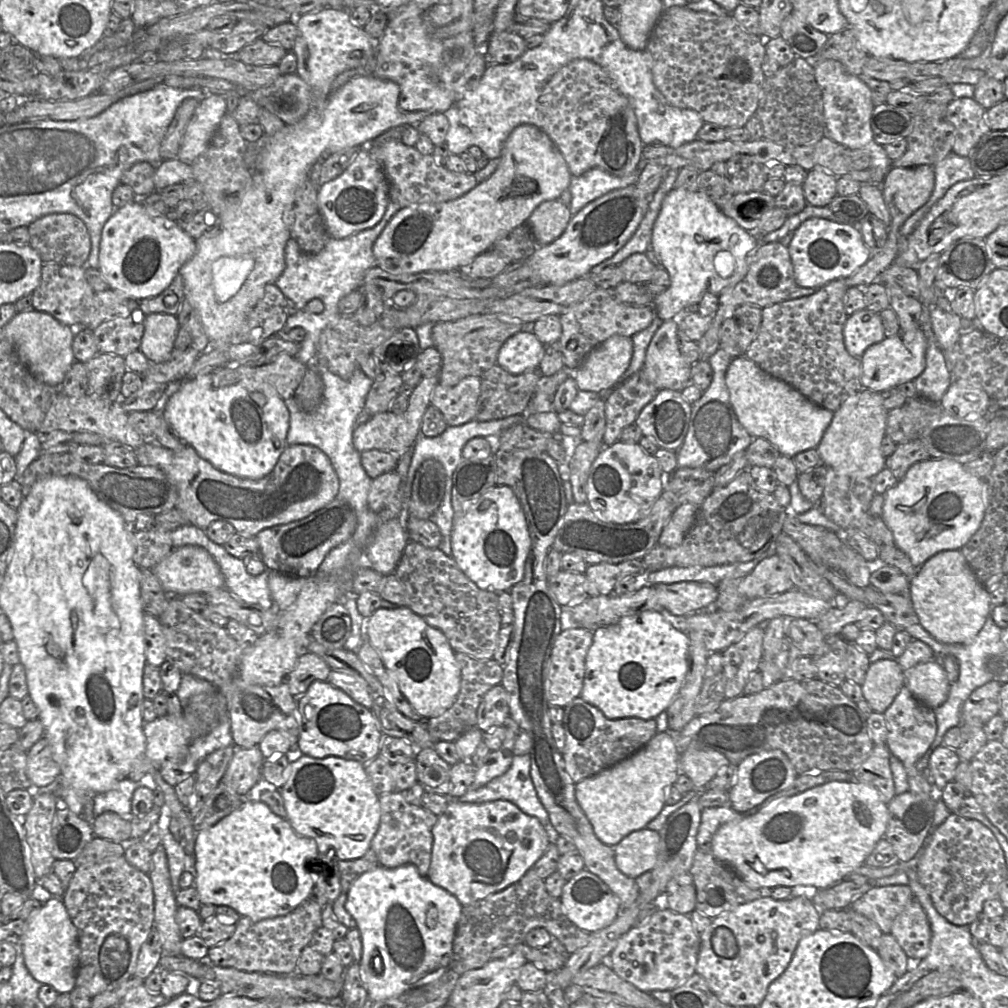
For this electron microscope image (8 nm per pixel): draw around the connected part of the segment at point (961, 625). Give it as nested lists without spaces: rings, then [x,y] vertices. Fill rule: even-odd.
[[[961,549],[940,551],[917,568],[916,574],[910,578],[910,598],[919,624],[942,643],[970,644],[991,615],[990,591],[979,582]]]

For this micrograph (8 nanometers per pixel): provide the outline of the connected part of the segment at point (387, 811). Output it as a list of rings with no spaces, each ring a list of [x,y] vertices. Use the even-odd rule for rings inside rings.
[[[397,790],[379,795],[379,802],[380,823],[370,846],[378,858],[379,865],[396,868],[411,863],[417,867],[421,876],[427,877],[432,857],[432,829],[438,816],[422,806],[408,803],[403,794]]]

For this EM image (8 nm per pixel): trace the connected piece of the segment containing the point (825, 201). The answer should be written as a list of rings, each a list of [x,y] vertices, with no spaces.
[[[822,168],[808,171],[802,184],[807,203],[816,207],[826,207],[837,196],[837,181],[839,178]]]

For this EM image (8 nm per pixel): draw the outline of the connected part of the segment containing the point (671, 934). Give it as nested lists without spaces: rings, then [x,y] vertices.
[[[660,901],[660,907],[651,918],[642,925],[634,926],[618,942],[605,964],[624,981],[632,984],[637,989],[650,993],[652,991],[672,991],[686,982],[694,973],[700,948],[700,938],[696,934],[690,915],[677,914],[664,907]]]

